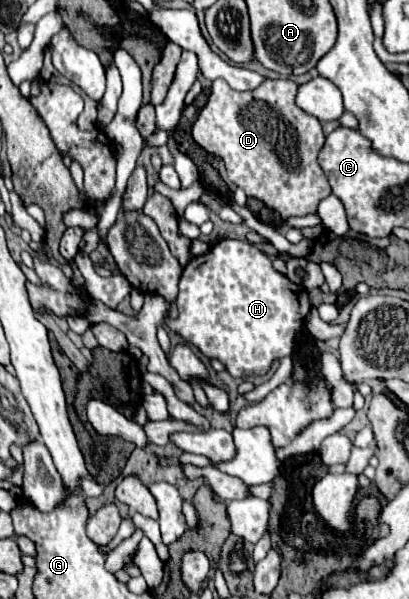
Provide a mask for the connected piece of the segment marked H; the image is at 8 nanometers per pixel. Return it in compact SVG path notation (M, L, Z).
M223 238L215 246L211 246L209 252L189 260L189 264L183 268L183 276L179 280L179 296L175 302L179 316L173 324L173 330L185 342L197 346L199 352L207 358L217 358L219 362L223 362L233 378L263 376L269 372L275 360L291 356L295 338L311 312L311 300L305 288L279 274L271 266L271 260L255 244L233 238Z

